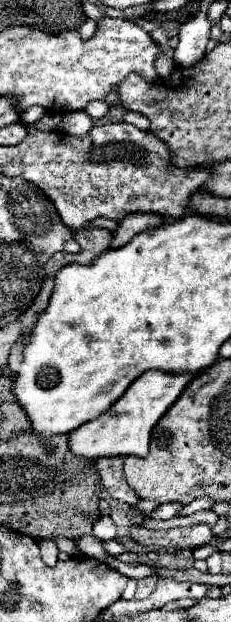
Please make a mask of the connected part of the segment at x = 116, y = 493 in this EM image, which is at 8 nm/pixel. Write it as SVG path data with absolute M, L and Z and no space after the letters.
M124 457L98 459L96 467L102 475L102 485L106 487L106 491L110 493L112 499L118 499L118 501L124 501L130 505L134 505L138 501L138 495L126 483L126 477L124 477Z

